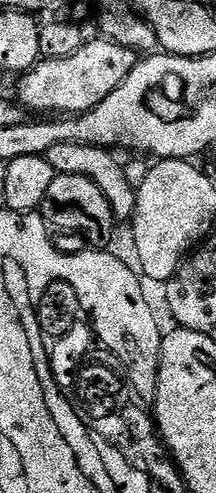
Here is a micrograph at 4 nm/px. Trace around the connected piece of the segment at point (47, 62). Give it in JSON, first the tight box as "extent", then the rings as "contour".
{"extent":[16,36,139,116],"contour":[[[104,36],[86,41],[75,56],[63,56],[62,58],[42,57],[41,61],[31,70],[25,71],[16,79],[16,101],[26,110],[37,116],[76,116],[93,110],[123,80],[127,80],[130,72],[136,68],[139,61],[138,51],[110,42]]]}

